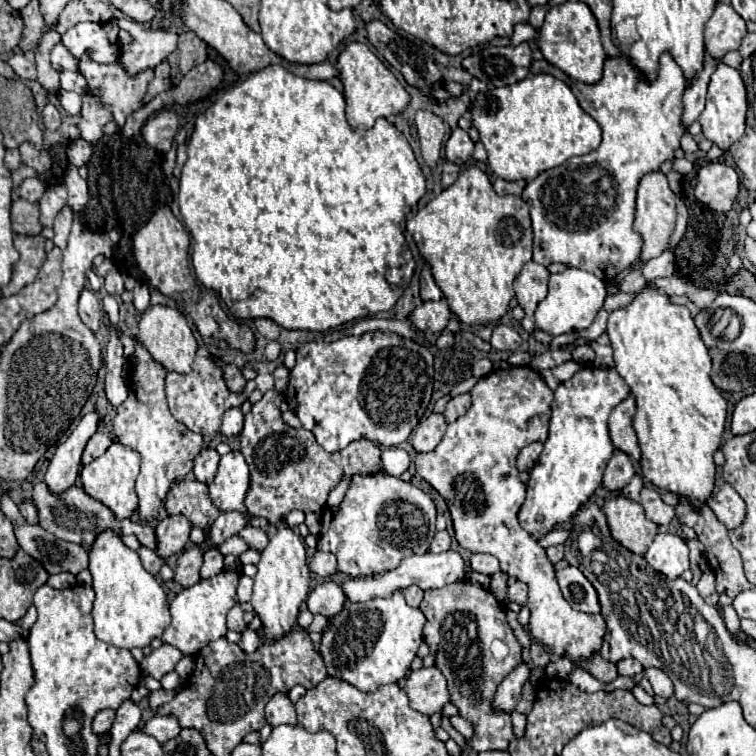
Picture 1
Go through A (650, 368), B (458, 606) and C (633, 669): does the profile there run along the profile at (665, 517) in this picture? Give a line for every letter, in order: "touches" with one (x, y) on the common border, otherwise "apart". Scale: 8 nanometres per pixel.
A: touches (652, 486)
B: apart
C: apart

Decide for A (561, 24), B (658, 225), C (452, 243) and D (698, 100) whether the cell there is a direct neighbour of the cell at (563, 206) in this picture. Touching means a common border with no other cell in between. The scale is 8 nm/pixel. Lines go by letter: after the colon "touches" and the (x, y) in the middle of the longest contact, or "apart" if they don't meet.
A: touches (596, 80)
B: touches (635, 211)
C: touches (530, 224)
D: touches (681, 111)

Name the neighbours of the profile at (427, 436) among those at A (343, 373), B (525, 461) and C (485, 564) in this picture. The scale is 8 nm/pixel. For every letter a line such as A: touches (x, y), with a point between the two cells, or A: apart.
A: touches (414, 427)
B: apart
C: apart

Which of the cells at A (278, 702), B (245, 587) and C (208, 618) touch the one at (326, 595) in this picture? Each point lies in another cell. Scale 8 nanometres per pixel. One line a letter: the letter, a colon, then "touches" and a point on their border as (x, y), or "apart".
A: apart
B: apart
C: apart

